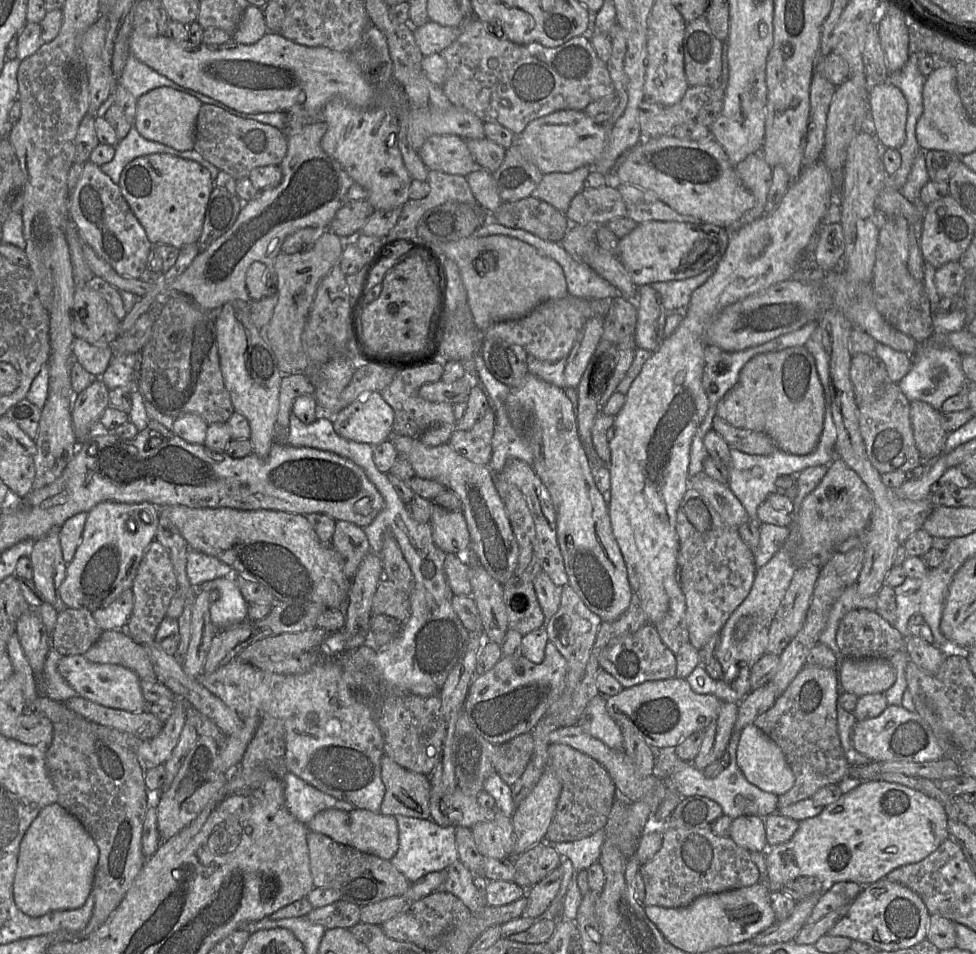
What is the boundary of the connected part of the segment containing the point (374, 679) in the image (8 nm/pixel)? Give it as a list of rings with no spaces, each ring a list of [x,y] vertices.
[[[366,645],[329,655],[346,672],[346,681],[355,698],[370,708],[383,735],[384,755],[409,771],[430,776],[439,761],[446,736],[446,720],[440,695],[437,693],[422,697],[413,693],[395,694],[388,691],[380,680],[375,656],[376,650]]]

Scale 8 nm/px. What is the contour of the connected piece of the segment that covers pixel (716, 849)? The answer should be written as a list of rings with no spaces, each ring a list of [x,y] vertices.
[[[662,828],[663,842],[651,860],[640,865],[645,886],[644,906],[681,908],[704,894],[719,893],[760,882],[760,872],[750,852],[730,837],[718,837],[711,829]]]

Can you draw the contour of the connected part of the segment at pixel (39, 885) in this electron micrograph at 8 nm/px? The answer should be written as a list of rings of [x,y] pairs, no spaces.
[[[57,803],[38,814],[20,844],[13,897],[17,907],[26,915],[38,917],[58,910],[80,908],[93,890],[99,849],[81,822]]]

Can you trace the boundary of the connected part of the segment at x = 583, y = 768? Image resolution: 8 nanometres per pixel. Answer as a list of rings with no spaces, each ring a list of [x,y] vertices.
[[[553,743],[547,750],[545,770],[558,778],[562,788],[544,841],[549,844],[571,842],[603,830],[616,796],[616,786],[606,769],[595,759],[571,746]]]

